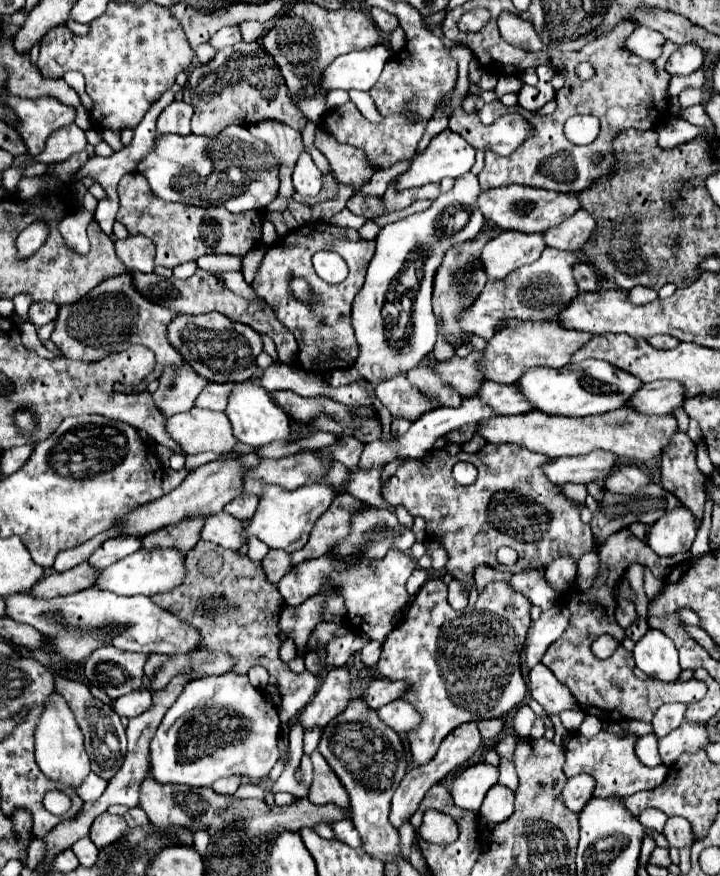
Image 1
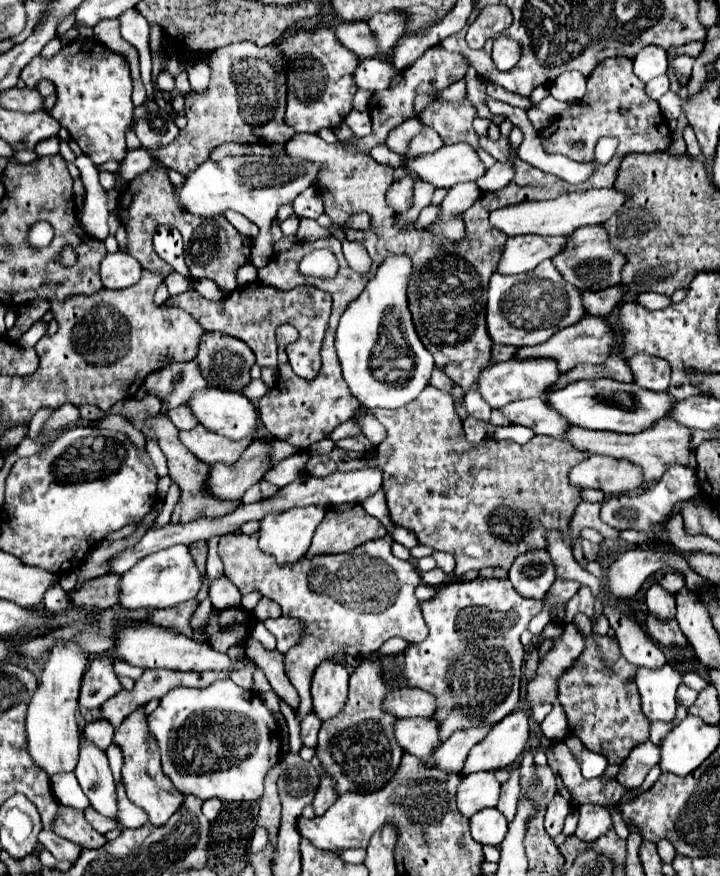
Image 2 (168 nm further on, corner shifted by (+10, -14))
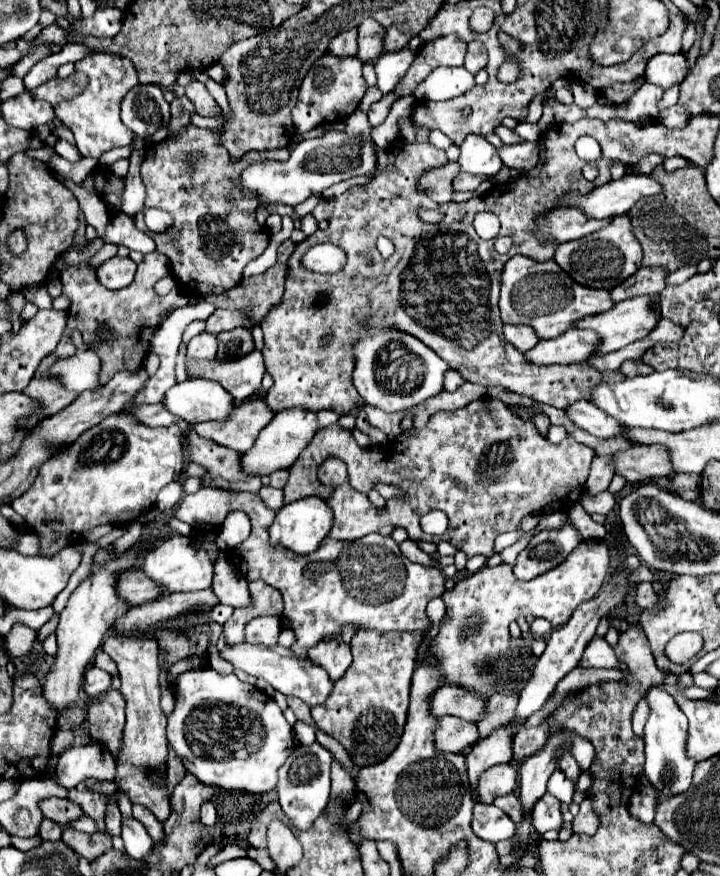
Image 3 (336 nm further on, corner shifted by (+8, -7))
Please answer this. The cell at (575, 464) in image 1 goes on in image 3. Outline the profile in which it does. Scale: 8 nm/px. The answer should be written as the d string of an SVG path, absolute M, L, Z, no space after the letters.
M632 445L630 449L618 451L612 457L612 465L614 471L626 479L626 483L642 483L646 479L654 479L654 477L668 477L672 473L670 461L668 461L668 453L664 447L658 445Z

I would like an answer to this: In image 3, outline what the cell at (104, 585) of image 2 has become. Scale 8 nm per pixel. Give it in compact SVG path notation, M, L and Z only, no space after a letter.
M128 569L118 577L116 593L124 597L126 603L130 605L140 605L146 601L152 601L154 597L162 595L160 585L150 581L140 569Z

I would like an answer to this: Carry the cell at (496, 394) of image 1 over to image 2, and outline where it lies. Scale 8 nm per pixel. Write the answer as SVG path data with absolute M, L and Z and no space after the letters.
M544 398L518 400L502 408L502 412L520 426L532 428L536 434L546 434L552 438L562 438L570 430L570 422L564 420L560 412L548 406Z

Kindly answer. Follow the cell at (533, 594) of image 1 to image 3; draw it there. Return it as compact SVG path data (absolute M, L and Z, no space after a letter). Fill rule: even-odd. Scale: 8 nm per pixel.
M570 521L560 529L542 531L534 535L528 547L518 555L514 565L514 575L522 581L534 579L558 567L562 561L566 561L566 557L572 553L572 549L578 543L580 543L580 533ZM554 535L562 535L562 545L554 545Z

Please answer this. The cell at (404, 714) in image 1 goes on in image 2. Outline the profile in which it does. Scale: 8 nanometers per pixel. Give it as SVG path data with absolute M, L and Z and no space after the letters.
M402 718L396 722L396 740L406 752L418 756L420 760L430 760L440 746L440 728L436 720L430 718Z

